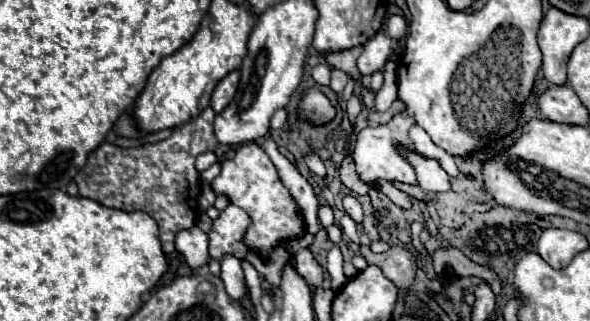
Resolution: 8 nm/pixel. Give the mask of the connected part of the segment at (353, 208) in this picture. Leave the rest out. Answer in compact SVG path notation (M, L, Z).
M344 194L342 198L342 204L344 204L344 210L356 220L356 222L362 222L364 220L364 212L362 212L362 206L360 202L352 196L352 194Z

